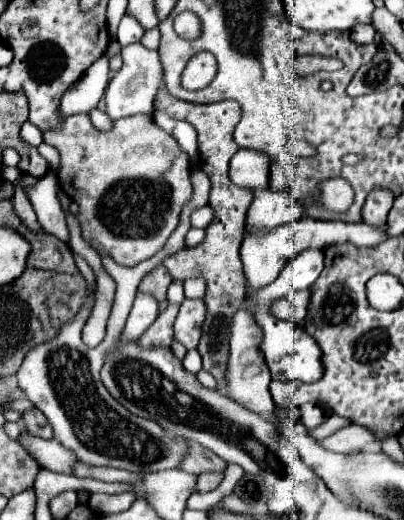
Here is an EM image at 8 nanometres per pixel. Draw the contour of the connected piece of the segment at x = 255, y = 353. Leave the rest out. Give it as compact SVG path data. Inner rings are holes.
M239 309L233 315L233 323L231 323L231 349L229 349L229 369L227 369L225 393L227 393L227 397L231 397L239 405L243 405L245 409L277 423L275 413L273 413L275 403L269 393L271 373L269 373L267 363L263 361L263 353L259 349L261 337L263 337L263 331L255 323L255 317L251 317L251 313L247 313L247 309Z

